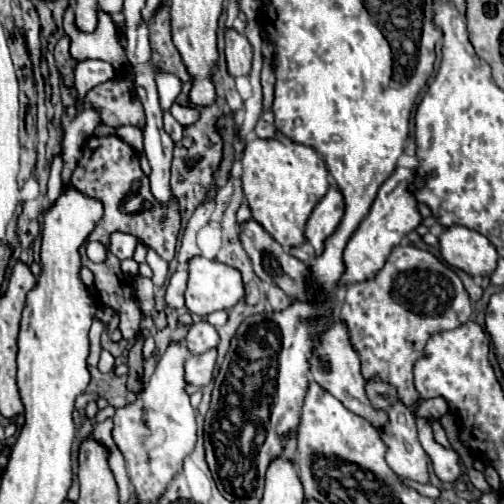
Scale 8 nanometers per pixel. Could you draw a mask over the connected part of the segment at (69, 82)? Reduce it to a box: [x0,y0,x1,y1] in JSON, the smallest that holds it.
[54,35,78,87]

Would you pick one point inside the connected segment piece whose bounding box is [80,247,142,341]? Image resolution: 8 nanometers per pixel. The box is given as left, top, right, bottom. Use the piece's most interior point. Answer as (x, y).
(108, 281)

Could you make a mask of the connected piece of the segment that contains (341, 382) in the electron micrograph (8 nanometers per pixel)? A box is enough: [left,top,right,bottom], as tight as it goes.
[310,321,388,429]

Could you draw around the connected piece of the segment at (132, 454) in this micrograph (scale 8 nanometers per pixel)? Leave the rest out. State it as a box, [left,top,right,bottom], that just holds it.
[114,341,196,503]

